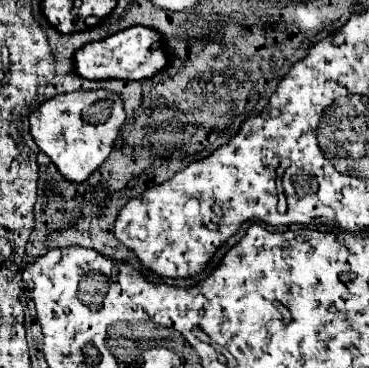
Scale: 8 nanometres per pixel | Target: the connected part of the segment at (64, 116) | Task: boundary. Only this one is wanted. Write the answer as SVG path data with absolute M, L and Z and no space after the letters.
M79 90L45 100L29 114L29 132L41 152L49 156L59 174L71 182L83 182L111 154L113 142L125 122L121 98L107 90Z

